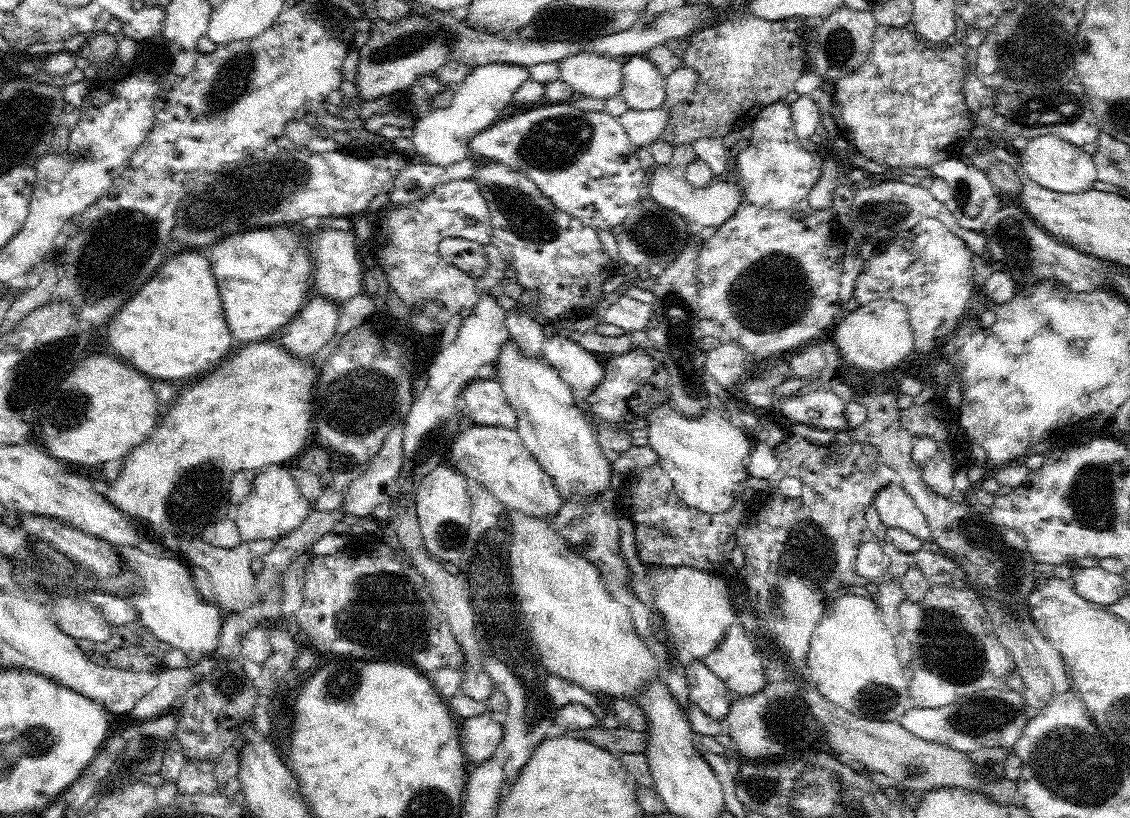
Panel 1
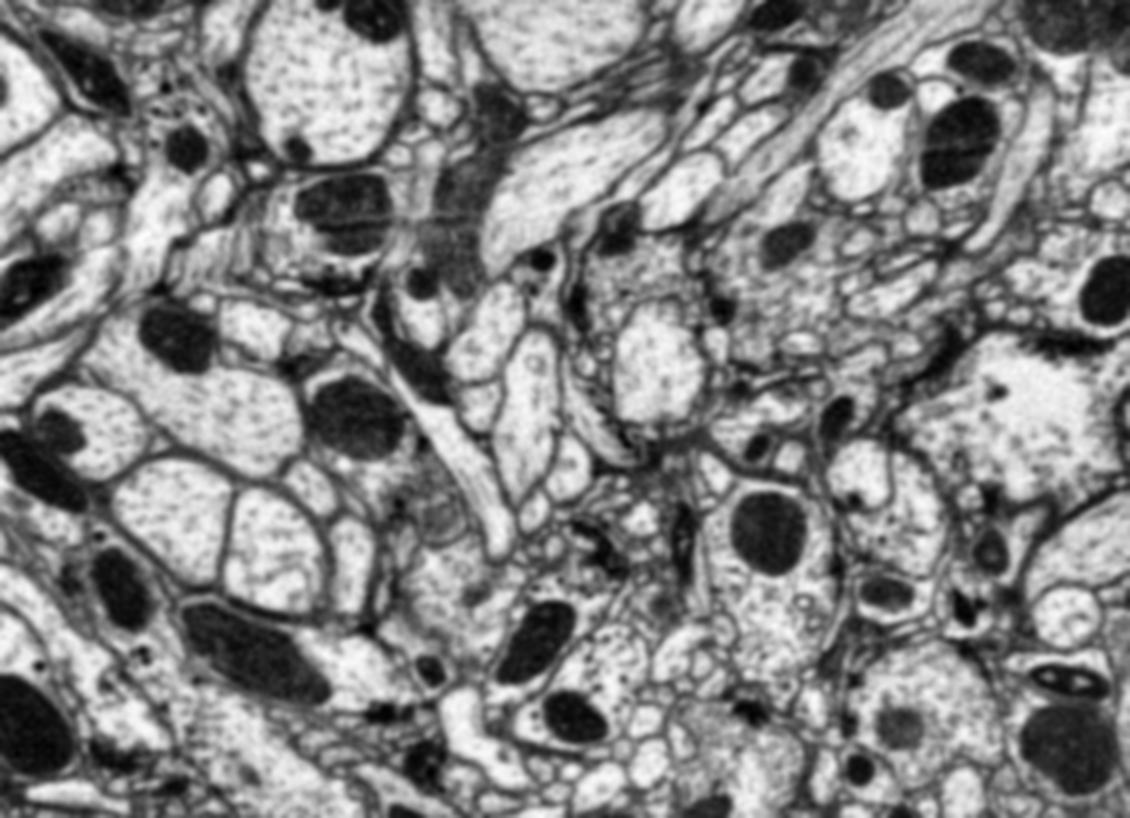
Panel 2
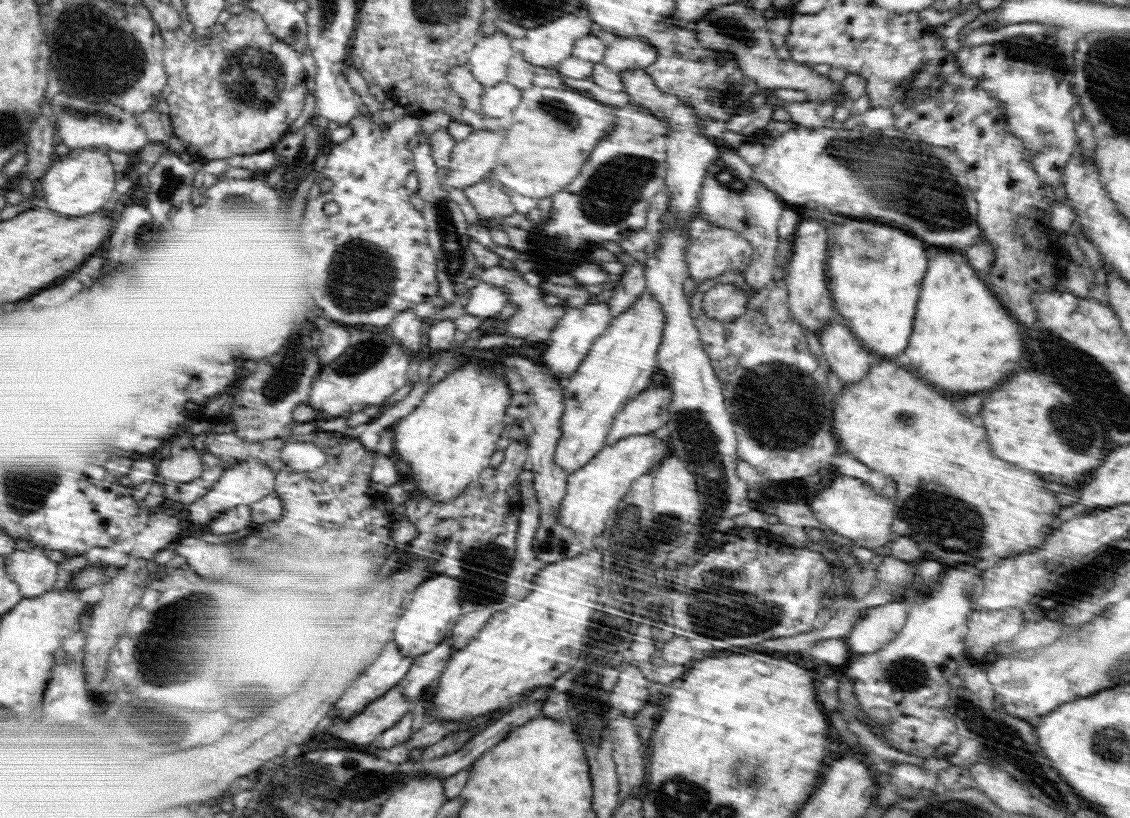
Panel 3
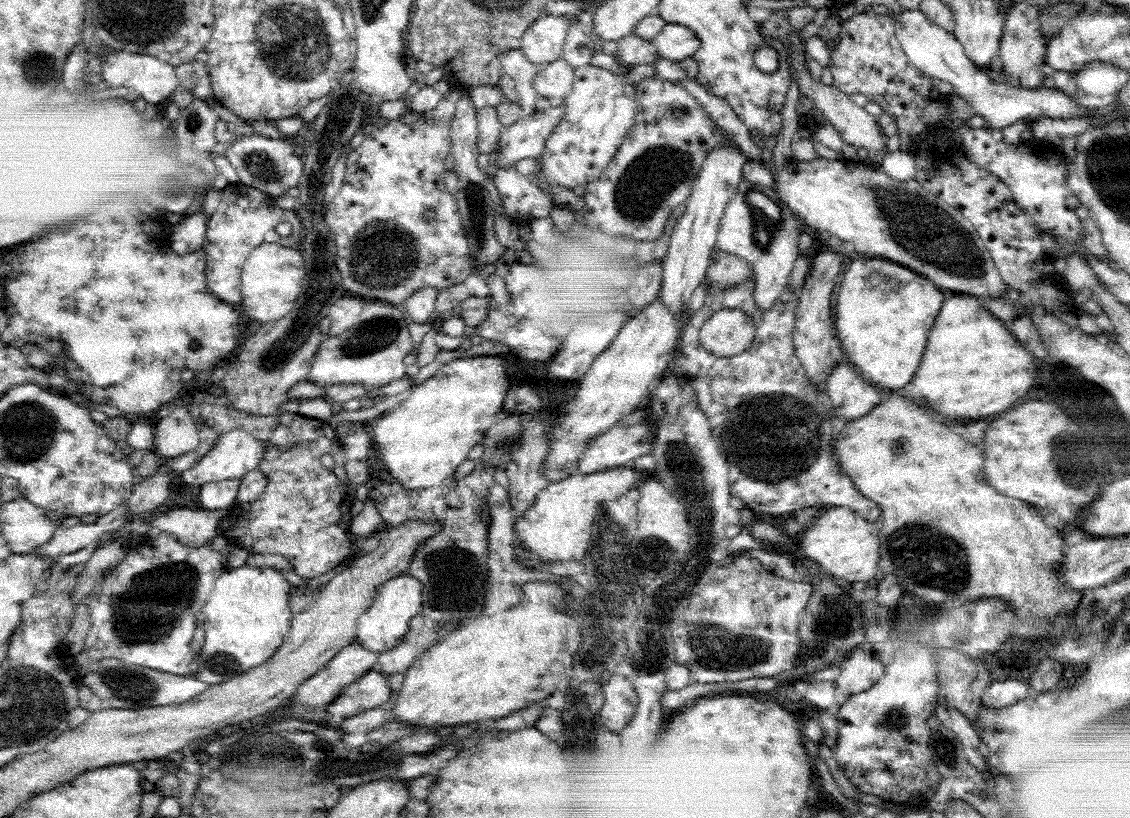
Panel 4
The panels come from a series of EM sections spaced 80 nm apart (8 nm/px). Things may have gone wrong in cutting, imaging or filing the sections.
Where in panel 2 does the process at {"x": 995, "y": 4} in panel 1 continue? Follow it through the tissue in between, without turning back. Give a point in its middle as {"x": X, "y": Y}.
{"x": 1025, "y": 807}

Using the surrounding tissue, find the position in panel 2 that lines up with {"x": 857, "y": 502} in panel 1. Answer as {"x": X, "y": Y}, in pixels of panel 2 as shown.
{"x": 837, "y": 295}

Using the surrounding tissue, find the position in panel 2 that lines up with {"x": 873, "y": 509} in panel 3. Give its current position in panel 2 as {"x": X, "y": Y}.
{"x": 238, "y": 332}

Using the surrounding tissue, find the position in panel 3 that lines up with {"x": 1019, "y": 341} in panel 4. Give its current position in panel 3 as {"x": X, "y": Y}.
{"x": 1005, "y": 305}

